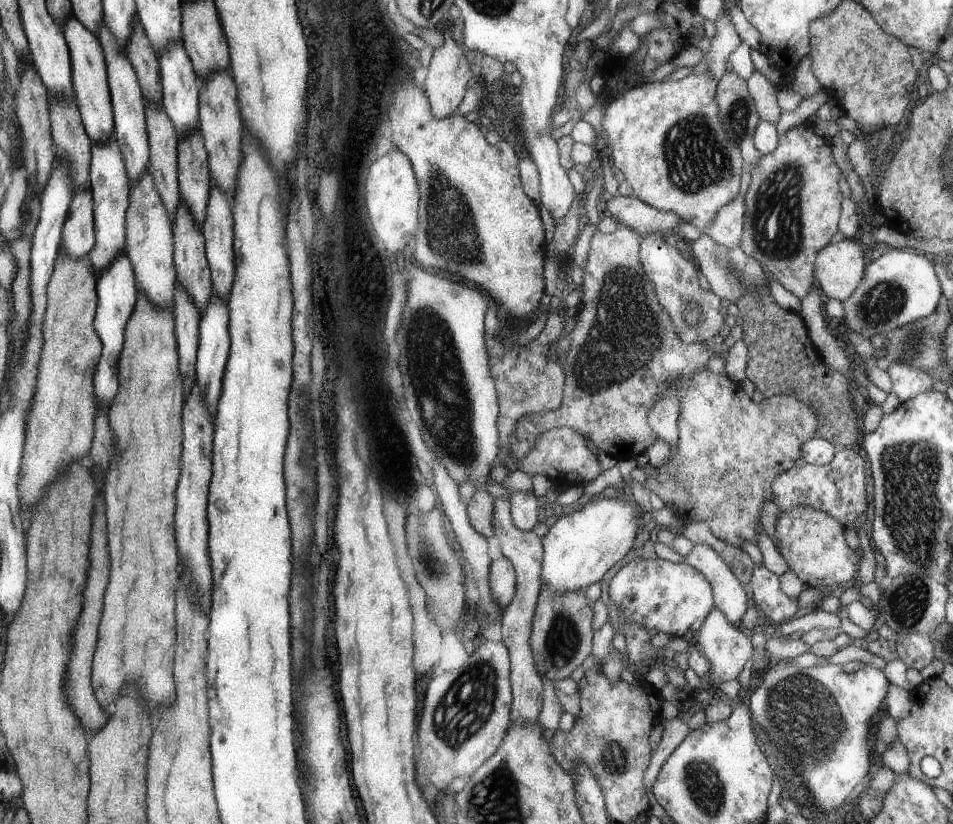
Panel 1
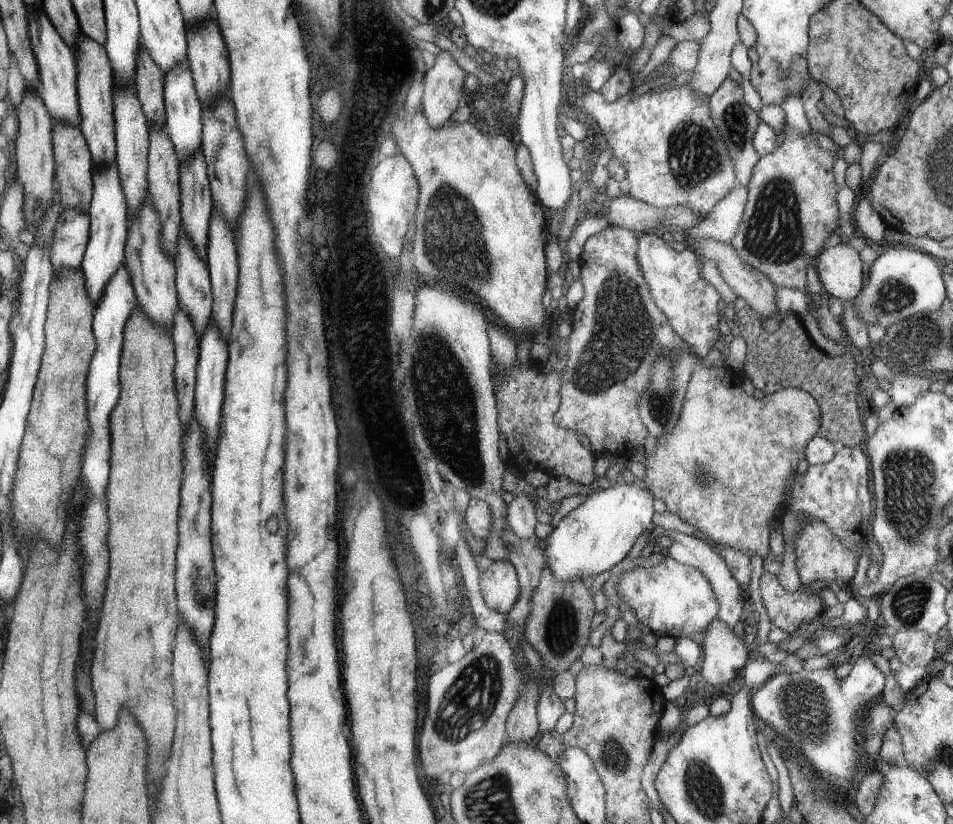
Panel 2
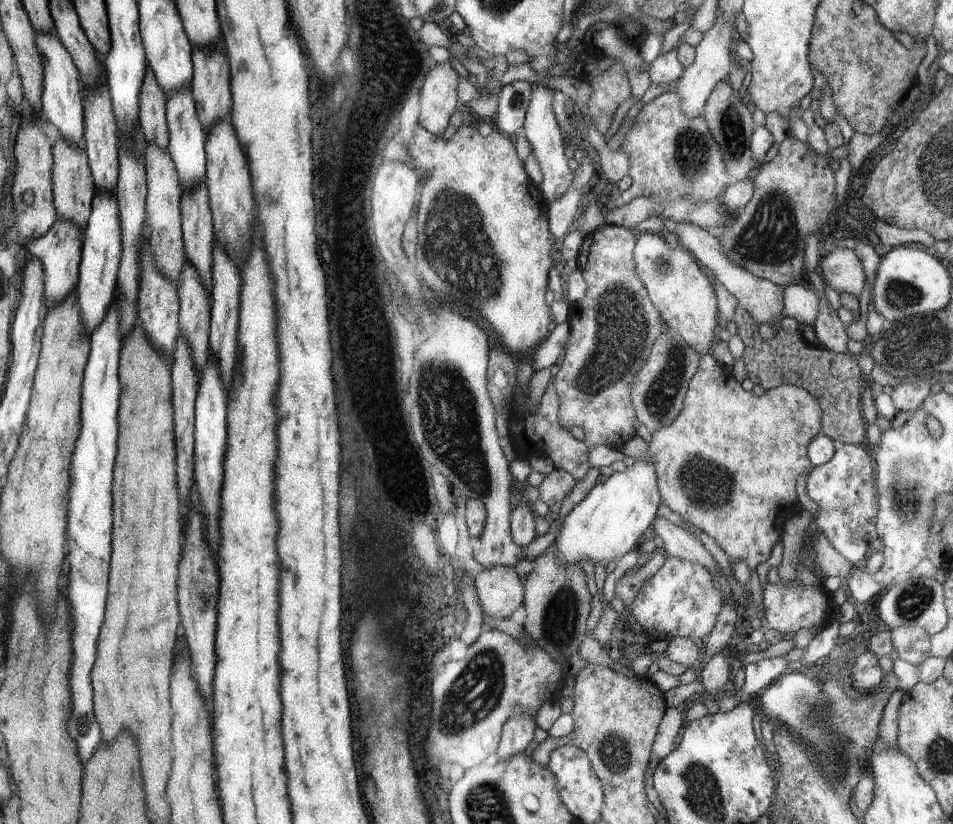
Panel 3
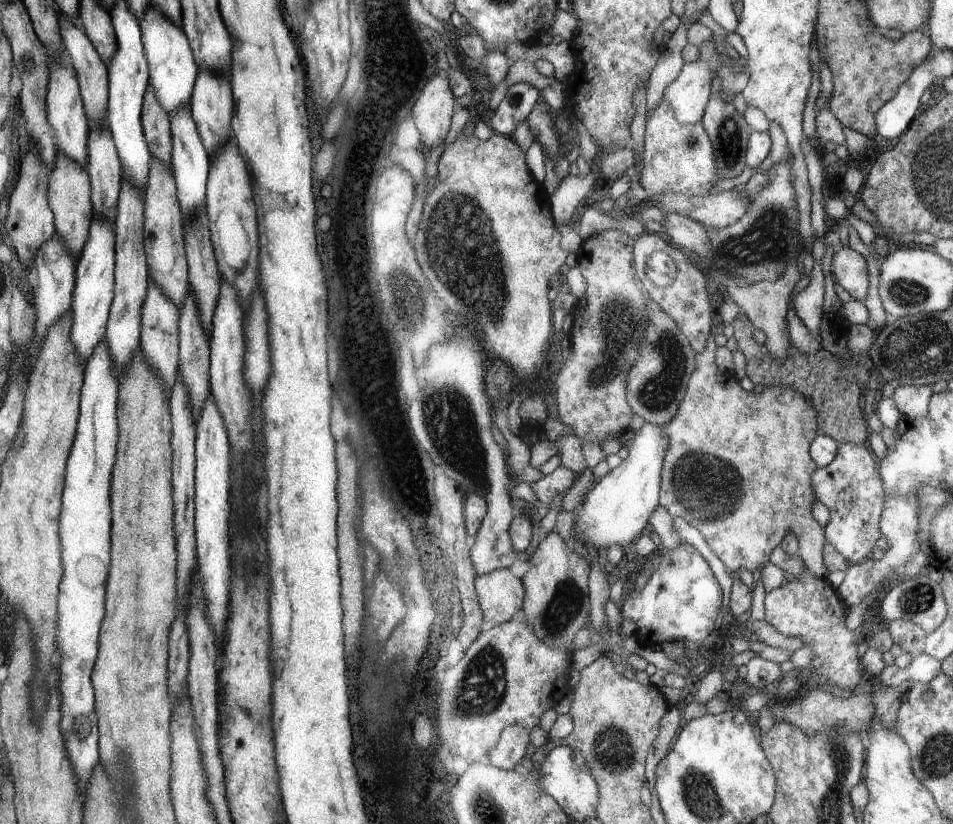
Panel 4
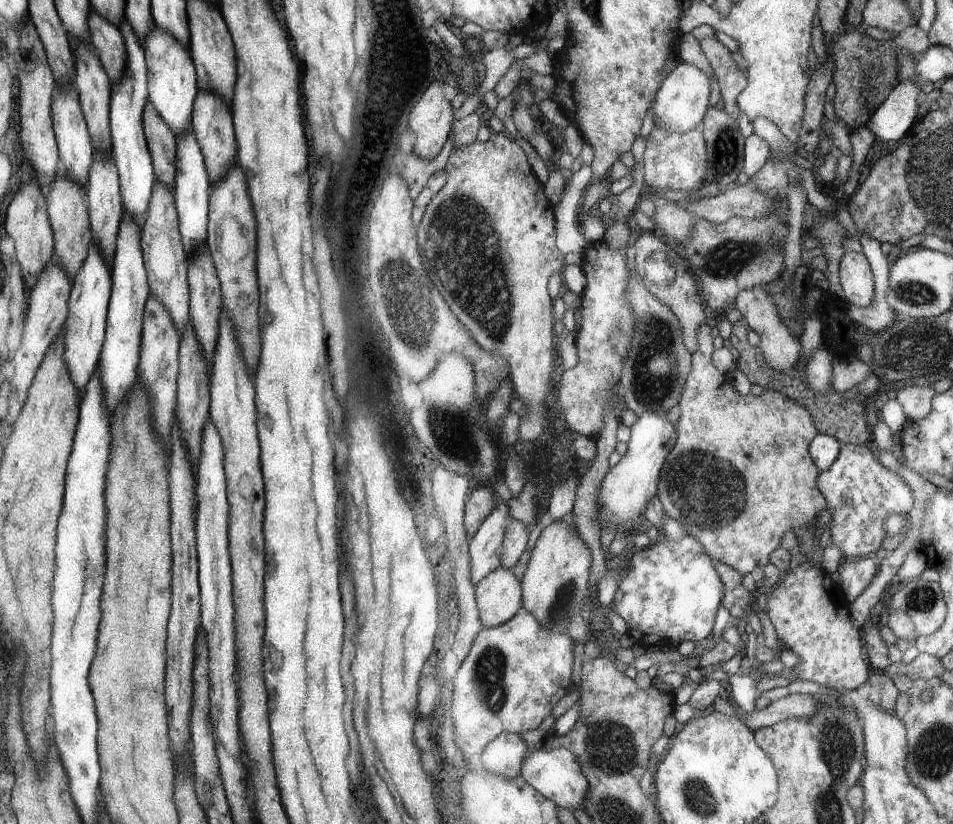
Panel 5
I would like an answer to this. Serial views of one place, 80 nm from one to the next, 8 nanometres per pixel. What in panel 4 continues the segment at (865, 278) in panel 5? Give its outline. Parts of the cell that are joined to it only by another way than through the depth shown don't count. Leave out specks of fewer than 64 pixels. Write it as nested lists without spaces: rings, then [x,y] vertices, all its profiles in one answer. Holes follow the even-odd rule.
[[[847,245],[836,249],[835,254],[830,261],[830,274],[835,283],[837,283],[843,290],[846,290],[855,301],[862,301],[867,294],[867,272],[865,270],[865,262],[863,258]]]

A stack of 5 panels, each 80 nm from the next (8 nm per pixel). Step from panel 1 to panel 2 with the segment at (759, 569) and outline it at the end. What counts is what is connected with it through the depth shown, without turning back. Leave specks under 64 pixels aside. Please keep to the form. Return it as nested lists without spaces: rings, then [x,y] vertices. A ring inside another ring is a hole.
[[[766,569],[760,574],[758,592],[771,628],[780,628],[787,634],[822,614],[823,606],[815,591],[801,587],[788,593],[779,585],[775,573]]]

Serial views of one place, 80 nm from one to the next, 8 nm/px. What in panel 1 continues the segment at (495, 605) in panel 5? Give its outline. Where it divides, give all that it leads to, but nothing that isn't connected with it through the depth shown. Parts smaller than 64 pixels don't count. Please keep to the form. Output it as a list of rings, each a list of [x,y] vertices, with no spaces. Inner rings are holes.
[[[500,557],[490,562],[488,568],[488,585],[492,599],[503,610],[514,596],[517,586],[514,565],[507,557]]]

